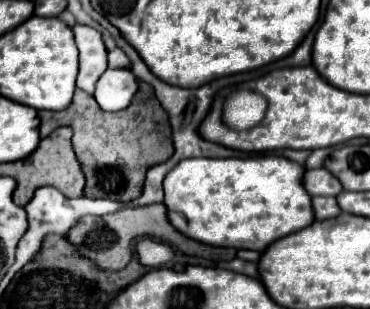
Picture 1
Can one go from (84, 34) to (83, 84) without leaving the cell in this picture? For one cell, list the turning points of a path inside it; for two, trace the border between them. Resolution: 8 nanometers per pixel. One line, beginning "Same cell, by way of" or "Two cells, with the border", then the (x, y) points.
Same cell, by way of (87, 59)

